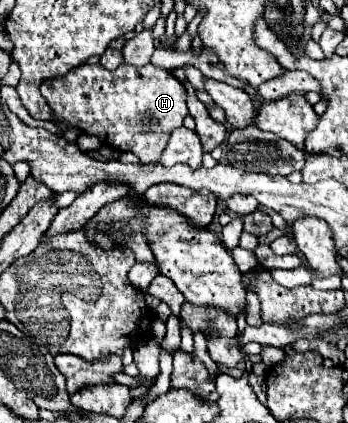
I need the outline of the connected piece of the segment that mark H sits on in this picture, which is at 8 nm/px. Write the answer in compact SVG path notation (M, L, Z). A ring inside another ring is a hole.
M79 65L71 69L63 77L53 77L41 83L41 95L47 99L47 105L51 107L55 115L55 125L59 131L65 127L75 127L81 133L95 135L99 141L109 143L111 147L119 147L119 151L131 151L139 157L141 163L157 161L167 145L167 139L171 137L171 131L183 125L187 109L187 91L183 83L171 75L171 71L165 71L155 65L145 67L133 67L133 65L119 65L115 71L107 71L101 65Z

